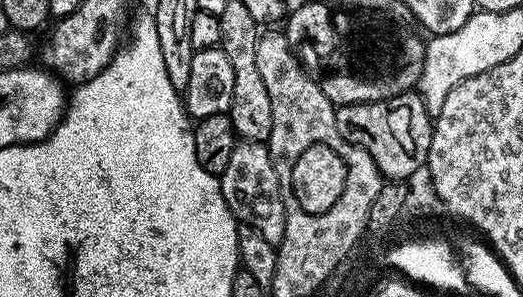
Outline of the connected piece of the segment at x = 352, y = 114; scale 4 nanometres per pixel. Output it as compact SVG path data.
M416 92L400 94L398 98L389 98L386 102L364 102L350 106L336 107L337 127L342 136L351 144L363 148L371 156L378 172L389 180L409 180L417 169L426 165L431 148L434 119L430 118L421 95Z

